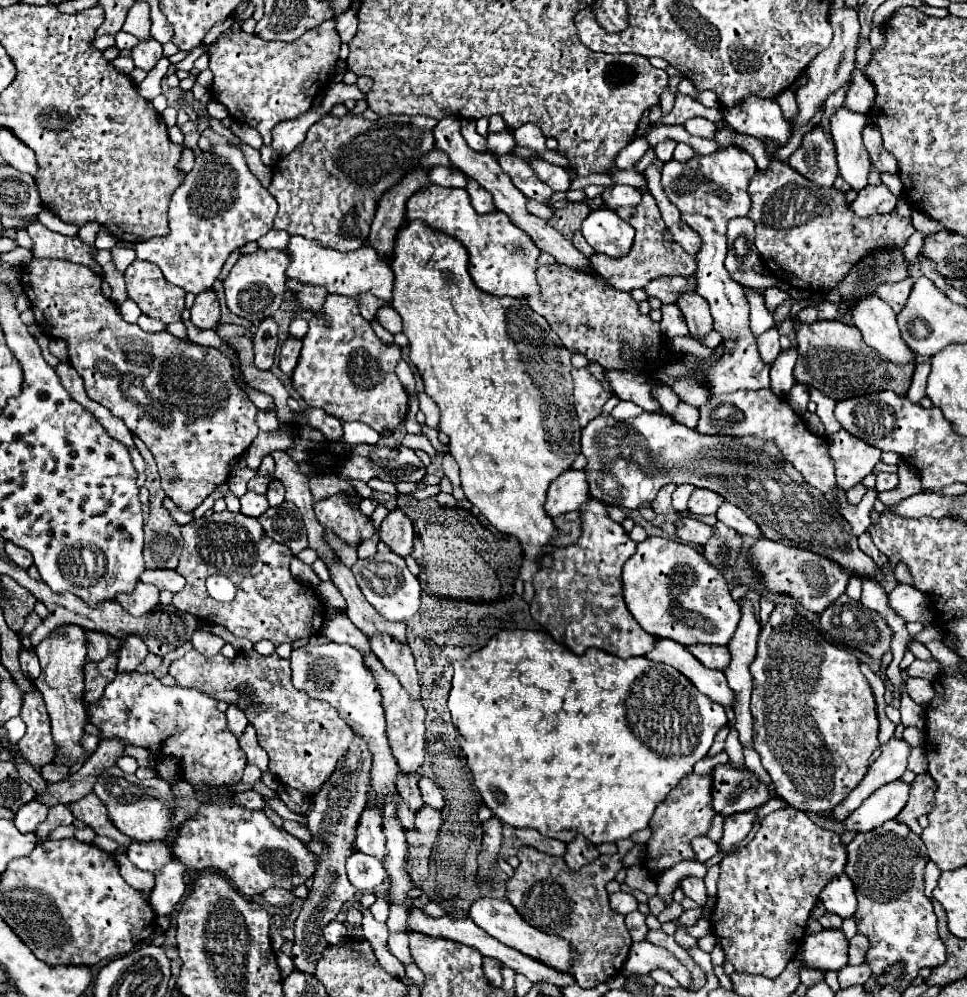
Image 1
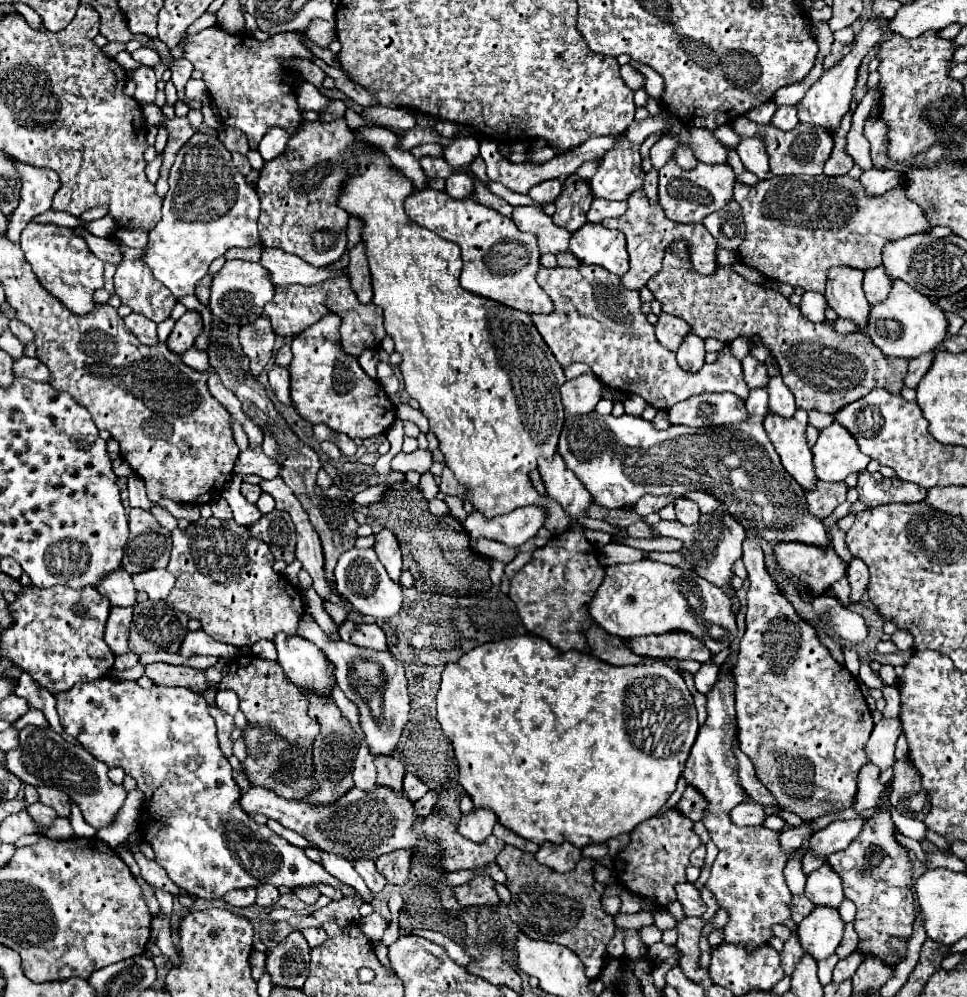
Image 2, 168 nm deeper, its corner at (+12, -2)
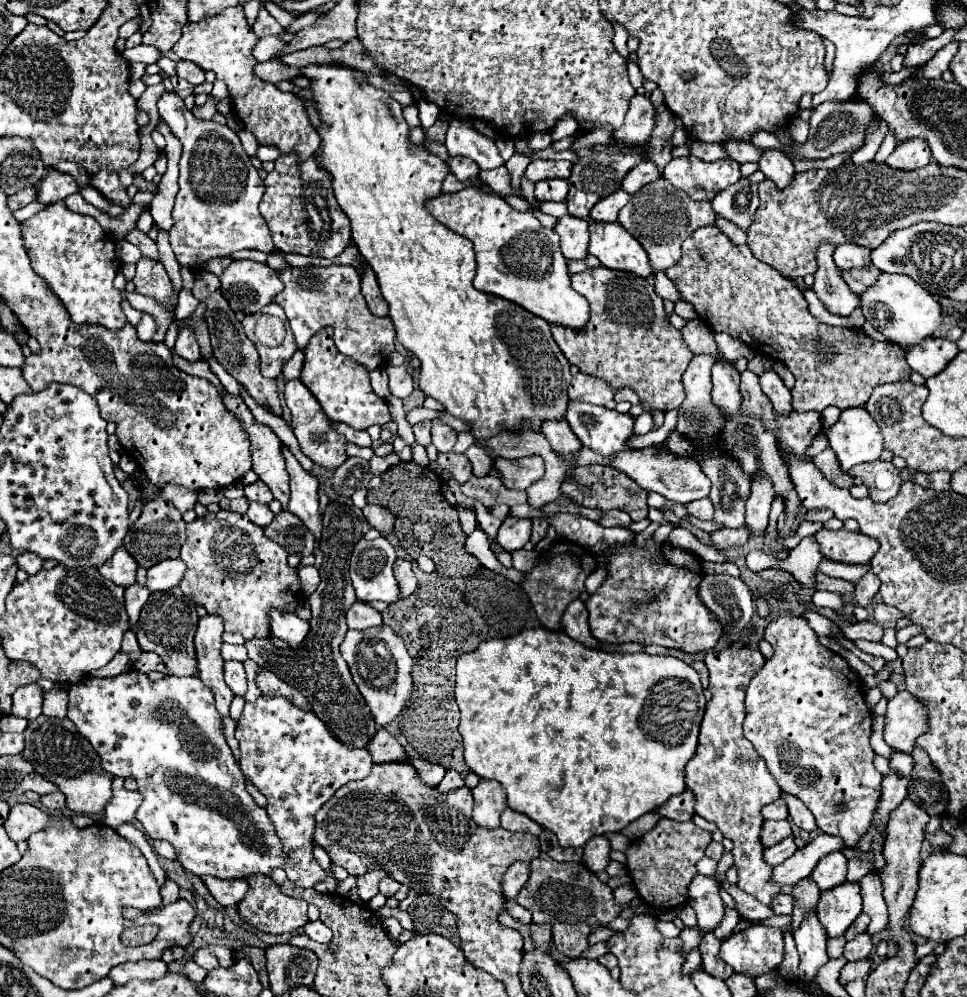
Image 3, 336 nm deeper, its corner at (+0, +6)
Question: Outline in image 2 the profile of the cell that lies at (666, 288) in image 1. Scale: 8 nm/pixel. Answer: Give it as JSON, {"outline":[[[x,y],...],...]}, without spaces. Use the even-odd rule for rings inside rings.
{"outline":[[[676,240],[674,244],[670,244],[668,250],[670,252],[666,252],[666,256],[664,256],[662,270],[656,276],[652,276],[646,284],[654,292],[656,300],[662,304],[662,310],[666,314],[686,320],[690,324],[690,328],[694,330],[694,334],[698,334],[700,338],[718,338],[724,344],[730,344],[738,336],[744,336],[744,338],[758,336],[762,340],[762,344],[770,350],[770,354],[776,358],[784,384],[796,396],[796,408],[802,408],[806,412],[818,410],[818,412],[834,414],[834,412],[842,410],[846,404],[856,402],[858,398],[866,396],[874,388],[884,388],[892,394],[900,394],[900,390],[904,386],[904,376],[908,372],[906,358],[884,356],[870,342],[870,338],[864,336],[864,332],[838,334],[828,322],[814,324],[814,322],[806,320],[800,314],[800,308],[794,306],[792,302],[788,302],[786,296],[782,296],[780,292],[776,292],[772,288],[764,288],[760,284],[748,282],[738,272],[734,272],[732,266],[718,266],[718,272],[714,272],[714,276],[702,276],[702,274],[694,272],[692,264],[690,264],[688,242],[684,242],[684,240]]]}

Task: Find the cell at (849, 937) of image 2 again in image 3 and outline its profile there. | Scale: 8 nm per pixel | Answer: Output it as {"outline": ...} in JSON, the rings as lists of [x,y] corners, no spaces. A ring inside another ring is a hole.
{"outline":[[[860,914],[860,916],[854,920],[854,924],[852,924],[852,926],[846,930],[844,938],[846,938],[846,940],[852,940],[856,934],[862,934],[862,932],[866,932],[868,924],[870,924],[870,916],[868,916],[868,914]]]}

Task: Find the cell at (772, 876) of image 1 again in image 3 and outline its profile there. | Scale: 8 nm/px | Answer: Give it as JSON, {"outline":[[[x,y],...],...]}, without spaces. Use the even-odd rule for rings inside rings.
{"outline":[[[740,646],[712,650],[706,654],[704,662],[710,672],[712,698],[704,712],[696,754],[686,764],[686,786],[696,796],[696,814],[712,820],[724,838],[734,842],[732,856],[734,868],[738,870],[738,888],[752,894],[764,906],[770,906],[782,892],[782,886],[772,880],[774,866],[764,860],[766,848],[760,840],[764,818],[760,808],[778,800],[781,789],[770,776],[764,760],[758,752],[754,752],[754,746],[742,734],[742,722],[746,716],[746,688],[752,676],[762,668],[764,656],[758,650]]]}

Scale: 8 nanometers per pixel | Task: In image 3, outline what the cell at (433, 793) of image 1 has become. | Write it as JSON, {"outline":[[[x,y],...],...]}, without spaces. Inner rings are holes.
{"outline":[[[414,758],[412,760],[416,772],[418,772],[418,778],[428,784],[428,786],[438,786],[446,774],[446,768],[440,766],[440,764],[430,764],[426,760],[420,760],[420,758]]]}

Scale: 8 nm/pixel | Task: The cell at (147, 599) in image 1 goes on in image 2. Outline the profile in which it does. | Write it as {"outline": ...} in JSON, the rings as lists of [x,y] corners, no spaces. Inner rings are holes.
{"outline":[[[122,568],[106,574],[98,584],[96,590],[110,600],[112,606],[134,606],[136,604],[136,590],[132,584],[132,576]]]}

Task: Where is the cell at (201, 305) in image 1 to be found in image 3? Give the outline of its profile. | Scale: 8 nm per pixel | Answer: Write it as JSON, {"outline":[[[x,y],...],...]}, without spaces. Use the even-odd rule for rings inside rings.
{"outline":[[[184,324],[184,328],[180,328],[174,352],[186,360],[200,360],[200,348],[192,324]]]}

